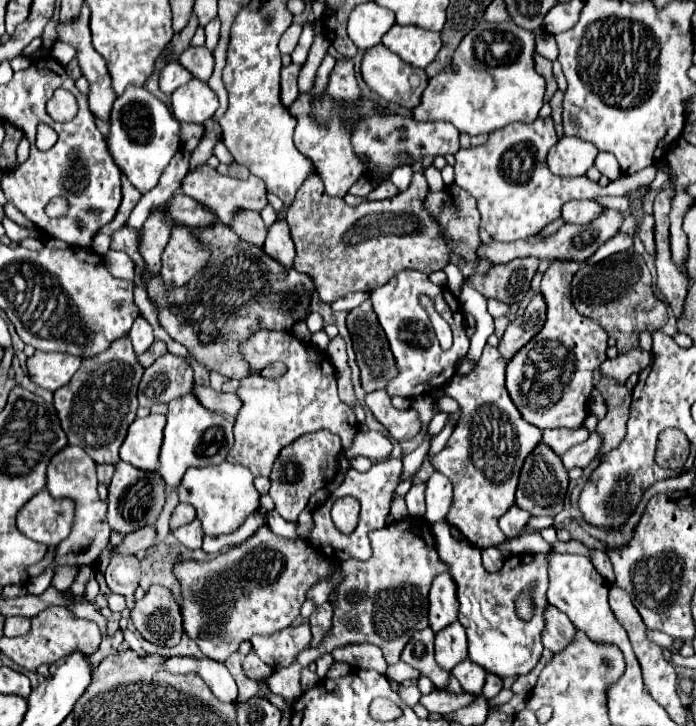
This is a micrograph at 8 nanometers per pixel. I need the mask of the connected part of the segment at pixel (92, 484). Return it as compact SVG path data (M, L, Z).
M65 446L61 452L53 456L53 460L47 466L47 490L53 498L71 498L75 500L75 526L73 532L67 536L65 542L57 546L55 562L37 578L31 578L27 584L29 594L43 594L51 586L53 570L61 564L73 564L73 566L93 566L97 562L97 556L101 550L109 546L109 534L111 528L107 524L107 504L99 500L97 494L97 476L95 476L95 464L89 460L89 456L77 448L77 446Z

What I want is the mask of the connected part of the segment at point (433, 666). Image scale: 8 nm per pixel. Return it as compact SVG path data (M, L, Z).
M425 628L421 632L417 632L405 646L401 660L407 662L409 666L413 666L415 670L421 672L421 676L431 678L431 682L435 687L441 689L441 686L447 684L447 678L450 676L449 672L441 670L433 656L433 630Z

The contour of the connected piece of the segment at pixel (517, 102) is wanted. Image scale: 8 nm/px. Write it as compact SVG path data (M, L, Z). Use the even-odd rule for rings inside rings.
M513 20L477 24L461 40L453 62L429 80L421 96L421 104L413 108L413 118L423 122L451 122L459 132L469 136L491 134L511 122L533 122L543 106L545 94L545 80L535 72L533 52L535 34L523 30ZM499 34L501 40L495 40ZM473 44L507 44L509 48L499 56L491 56L491 50L485 46L485 54L477 56L477 52L473 52Z

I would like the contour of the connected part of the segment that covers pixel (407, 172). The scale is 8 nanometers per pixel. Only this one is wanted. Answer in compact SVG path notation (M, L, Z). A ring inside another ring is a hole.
M401 166L401 168L397 168L397 170L391 174L391 182L403 192L403 190L409 188L409 184L411 184L411 176L413 176L411 166Z

